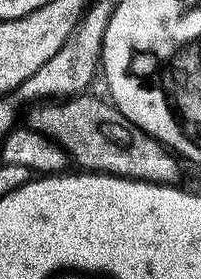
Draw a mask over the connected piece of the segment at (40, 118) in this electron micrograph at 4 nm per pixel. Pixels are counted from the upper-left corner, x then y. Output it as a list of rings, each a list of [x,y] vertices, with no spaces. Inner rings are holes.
[[[84,94],[62,102],[45,102],[38,105],[39,108],[35,109],[27,120],[28,127],[35,132],[45,134],[56,144],[62,145],[84,171],[117,176],[125,180],[142,180],[146,184],[161,184],[167,187],[178,185],[181,176],[180,161],[170,152],[170,149],[153,139],[147,132],[141,131],[135,123],[129,122],[115,105],[91,95]]]

